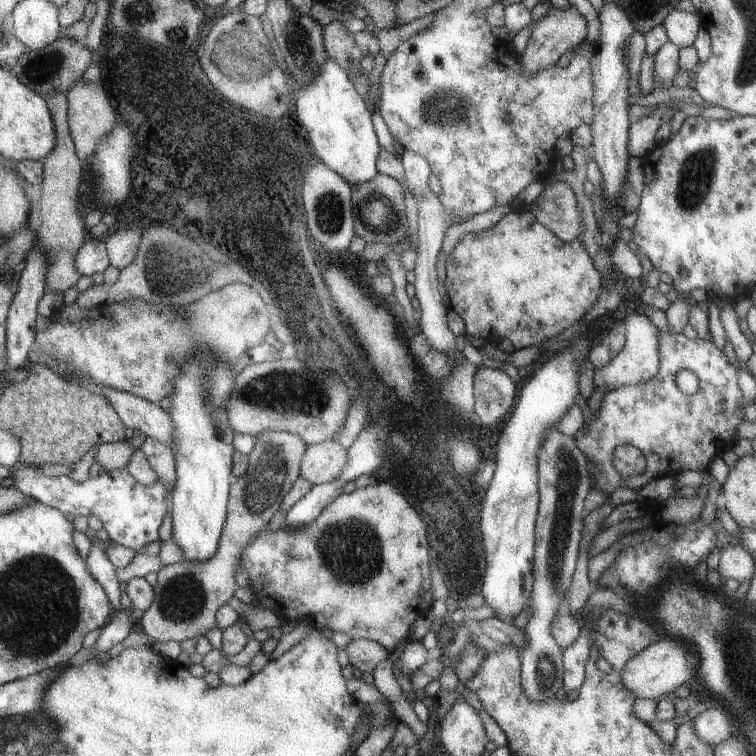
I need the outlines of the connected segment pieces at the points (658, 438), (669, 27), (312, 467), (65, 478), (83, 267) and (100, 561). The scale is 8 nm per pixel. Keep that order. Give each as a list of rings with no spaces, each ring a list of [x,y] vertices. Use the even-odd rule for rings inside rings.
[[[660,331],[660,368],[658,374],[649,381],[640,384],[630,384],[620,386],[610,390],[602,399],[601,405],[596,412],[591,412],[591,418],[585,423],[574,438],[583,449],[584,454],[590,462],[592,482],[594,490],[606,492],[611,495],[616,488],[624,487],[639,491],[654,479],[665,477],[666,475],[676,476],[686,470],[696,470],[708,472],[710,460],[718,456],[720,448],[729,449],[736,444],[734,442],[734,432],[736,426],[740,424],[740,414],[738,414],[738,402],[742,402],[742,390],[738,384],[738,370],[728,362],[728,358],[720,352],[720,348],[710,340],[698,338],[688,338],[682,333],[670,333]],[[678,370],[692,370],[700,378],[700,390],[696,394],[686,396],[678,390],[676,386],[676,372]],[[620,446],[636,446],[646,458],[646,470],[638,476],[622,476],[616,470],[616,450]]]
[[[674,9],[662,24],[666,28],[666,36],[668,40],[678,46],[684,48],[694,44],[696,34],[699,34],[700,22],[696,12],[687,12],[684,10]]]
[[[332,440],[309,445],[302,460],[300,476],[313,485],[325,485],[340,478],[348,462],[348,450]]]
[[[19,464],[12,477],[15,479],[14,486],[20,488],[24,494],[59,508],[64,514],[73,517],[89,514],[98,516],[102,519],[104,530],[109,534],[109,541],[114,545],[124,546],[138,553],[146,544],[156,542],[160,538],[158,530],[166,514],[164,498],[168,498],[170,486],[160,482],[158,478],[156,484],[152,482],[150,486],[144,486],[125,467],[99,473],[81,483],[70,479],[68,475],[46,476],[40,467],[29,464]]]
[[[89,236],[88,242],[84,242],[78,249],[76,270],[81,276],[92,276],[96,272],[103,273],[110,266],[106,243],[107,236],[100,238]]]
[[[91,546],[88,553],[88,570],[90,574],[96,578],[100,583],[100,586],[106,591],[106,596],[112,602],[112,606],[116,610],[121,610],[122,605],[120,604],[120,580],[116,576],[116,568],[108,560],[106,551],[102,550],[100,546]]]

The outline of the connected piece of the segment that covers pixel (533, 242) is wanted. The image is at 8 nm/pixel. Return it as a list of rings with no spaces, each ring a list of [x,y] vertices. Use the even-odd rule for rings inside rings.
[[[528,207],[510,211],[492,228],[463,235],[446,257],[445,286],[450,308],[462,318],[467,334],[472,337],[486,340],[489,335],[498,336],[498,345],[502,343],[502,336],[508,337],[515,350],[538,346],[578,322],[600,294],[600,274],[594,264],[590,266],[590,258],[582,242],[582,236],[564,242],[544,226]]]

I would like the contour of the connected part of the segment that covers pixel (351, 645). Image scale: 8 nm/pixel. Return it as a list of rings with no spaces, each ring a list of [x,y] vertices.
[[[352,639],[348,642],[345,650],[352,666],[363,673],[371,674],[382,660],[390,658],[391,655],[382,645],[370,639]]]

